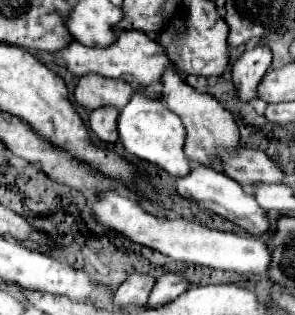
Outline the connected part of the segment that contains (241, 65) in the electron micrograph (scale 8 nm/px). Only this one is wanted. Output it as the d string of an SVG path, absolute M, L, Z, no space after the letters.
M257 45L251 51L245 51L233 63L233 83L241 101L257 99L257 85L263 79L271 65L271 49L267 45Z

